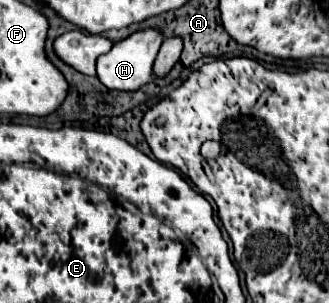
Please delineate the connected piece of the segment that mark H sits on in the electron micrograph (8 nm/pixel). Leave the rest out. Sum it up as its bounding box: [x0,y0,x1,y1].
[97,29,163,91]

